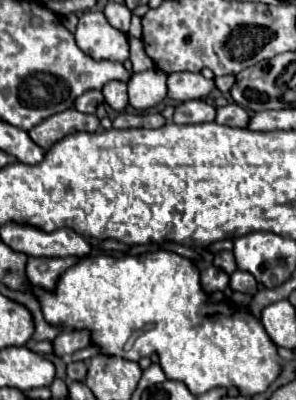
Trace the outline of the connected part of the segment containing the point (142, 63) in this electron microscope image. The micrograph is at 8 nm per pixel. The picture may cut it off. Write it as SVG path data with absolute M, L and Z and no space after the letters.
M128 35L128 39L130 39L130 61L132 61L132 65L134 65L132 71L134 71L134 73L140 73L140 71L152 69L154 63L152 63L152 59L146 55L146 51L144 51L140 39L136 39L136 37L132 37L132 35Z

